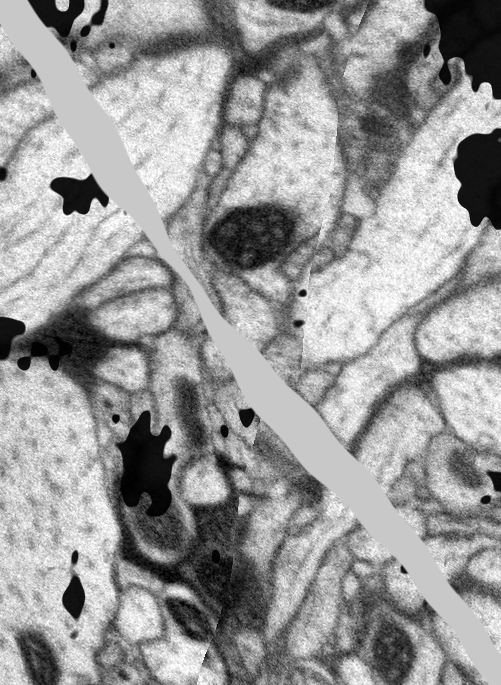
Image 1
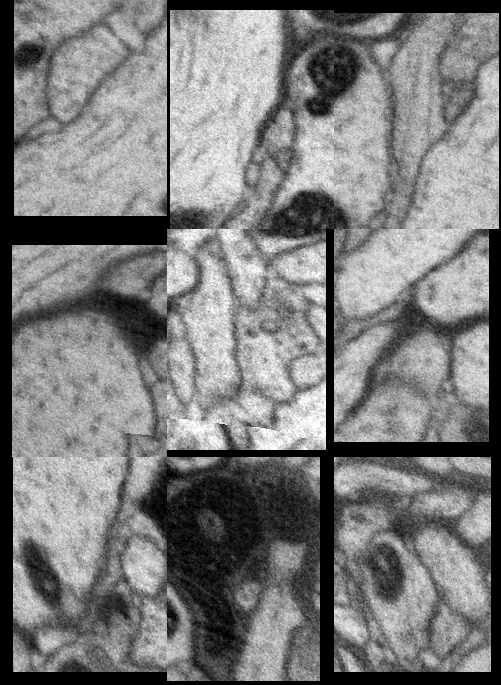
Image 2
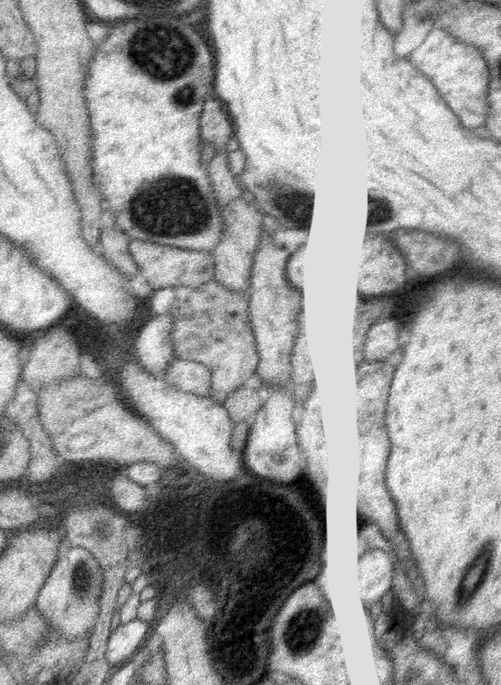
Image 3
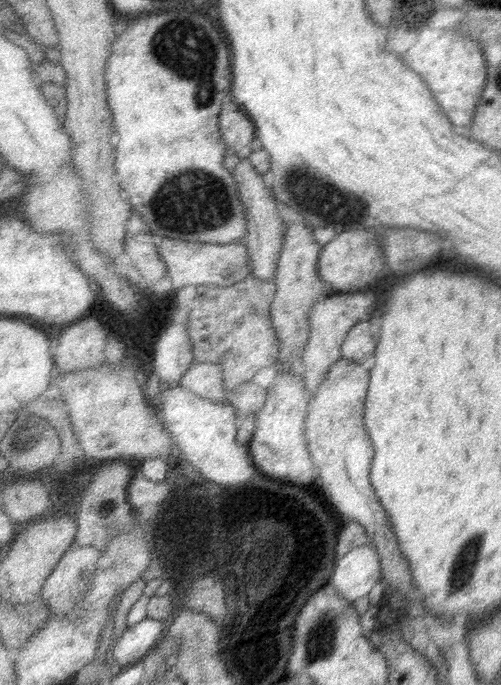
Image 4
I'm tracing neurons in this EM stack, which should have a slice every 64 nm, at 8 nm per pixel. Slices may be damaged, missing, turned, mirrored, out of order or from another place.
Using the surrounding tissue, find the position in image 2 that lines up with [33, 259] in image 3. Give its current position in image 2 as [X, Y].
[447, 246]

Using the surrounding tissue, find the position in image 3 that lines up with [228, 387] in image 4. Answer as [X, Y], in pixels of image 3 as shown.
[220, 387]

